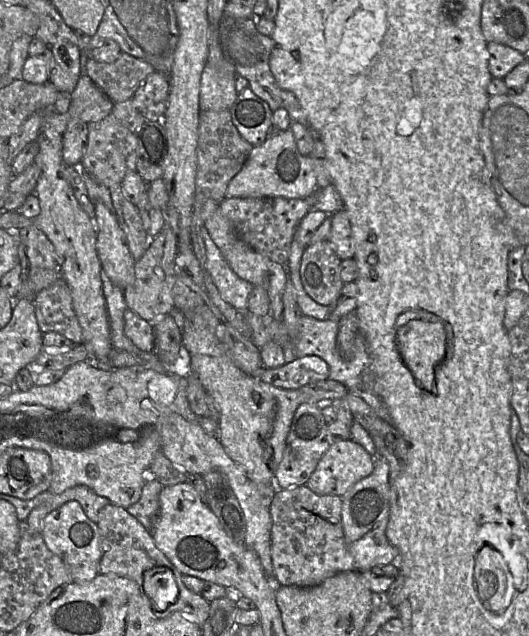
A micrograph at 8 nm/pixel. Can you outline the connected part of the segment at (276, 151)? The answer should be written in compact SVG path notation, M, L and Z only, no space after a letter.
M291 128L278 135L267 138L259 146L254 146L239 173L230 181L227 198L267 198L283 197L287 199L306 198L317 193L319 187L311 165L311 157L305 157L298 151Z

